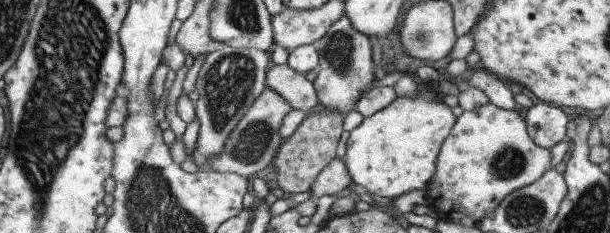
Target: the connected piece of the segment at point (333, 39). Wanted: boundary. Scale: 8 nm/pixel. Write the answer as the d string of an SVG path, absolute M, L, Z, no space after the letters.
M343 16L337 24L331 26L329 34L321 38L321 42L315 42L315 46L321 52L321 66L317 72L315 88L319 92L319 108L339 112L347 116L351 110L357 110L361 104L365 92L375 82L375 64L373 64L373 44L371 38L363 32L359 32L351 18Z

